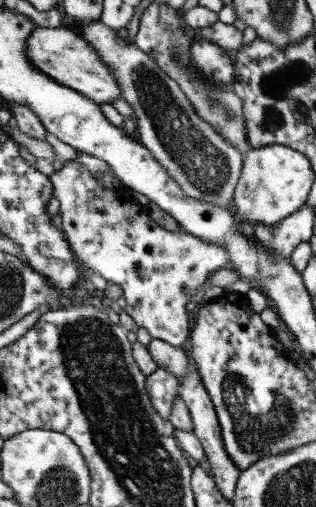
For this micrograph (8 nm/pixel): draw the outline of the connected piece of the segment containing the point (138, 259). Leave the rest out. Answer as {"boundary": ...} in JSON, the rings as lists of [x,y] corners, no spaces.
{"boundary":[[[74,159],[66,161],[59,171],[55,171],[51,175],[51,179],[55,188],[54,196],[56,196],[60,202],[58,219],[60,220],[63,231],[67,234],[67,237],[71,242],[74,252],[80,259],[82,272],[81,275],[84,275],[85,282],[87,283],[88,278],[90,278],[90,276],[96,272],[106,281],[114,281],[116,284],[119,284],[125,290],[124,297],[127,305],[125,306],[124,311],[129,316],[132,316],[132,319],[140,327],[146,329],[150,336],[154,339],[167,341],[168,344],[172,344],[174,348],[186,348],[186,346],[189,345],[189,341],[191,339],[188,304],[190,304],[191,299],[194,299],[195,292],[198,291],[199,288],[202,287],[203,284],[212,277],[213,273],[223,269],[224,267],[230,267],[231,256],[229,250],[224,245],[220,246],[219,244],[204,242],[200,237],[194,236],[190,233],[170,232],[170,230],[162,228],[157,224],[157,222],[154,222],[154,220],[148,218],[146,213],[138,214],[138,216],[134,216],[134,218],[126,218],[126,204],[124,204],[124,202],[122,202],[122,204],[116,204],[116,192],[114,192],[114,190],[108,190],[108,187],[103,182],[101,182],[101,180],[98,180],[94,174],[90,173],[90,170],[84,168],[84,164],[76,162]]]}

